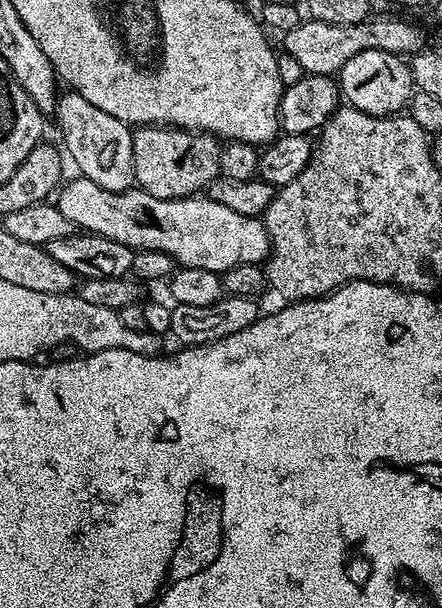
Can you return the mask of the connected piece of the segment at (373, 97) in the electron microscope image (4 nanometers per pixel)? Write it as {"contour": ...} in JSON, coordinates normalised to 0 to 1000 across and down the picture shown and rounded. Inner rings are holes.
{"contour":[[[824,82],[805,89],[805,95],[787,95],[771,118],[762,120],[760,132],[790,176],[824,181],[844,191],[889,191],[907,186],[937,163],[941,150],[925,104],[907,90],[869,82]]]}

